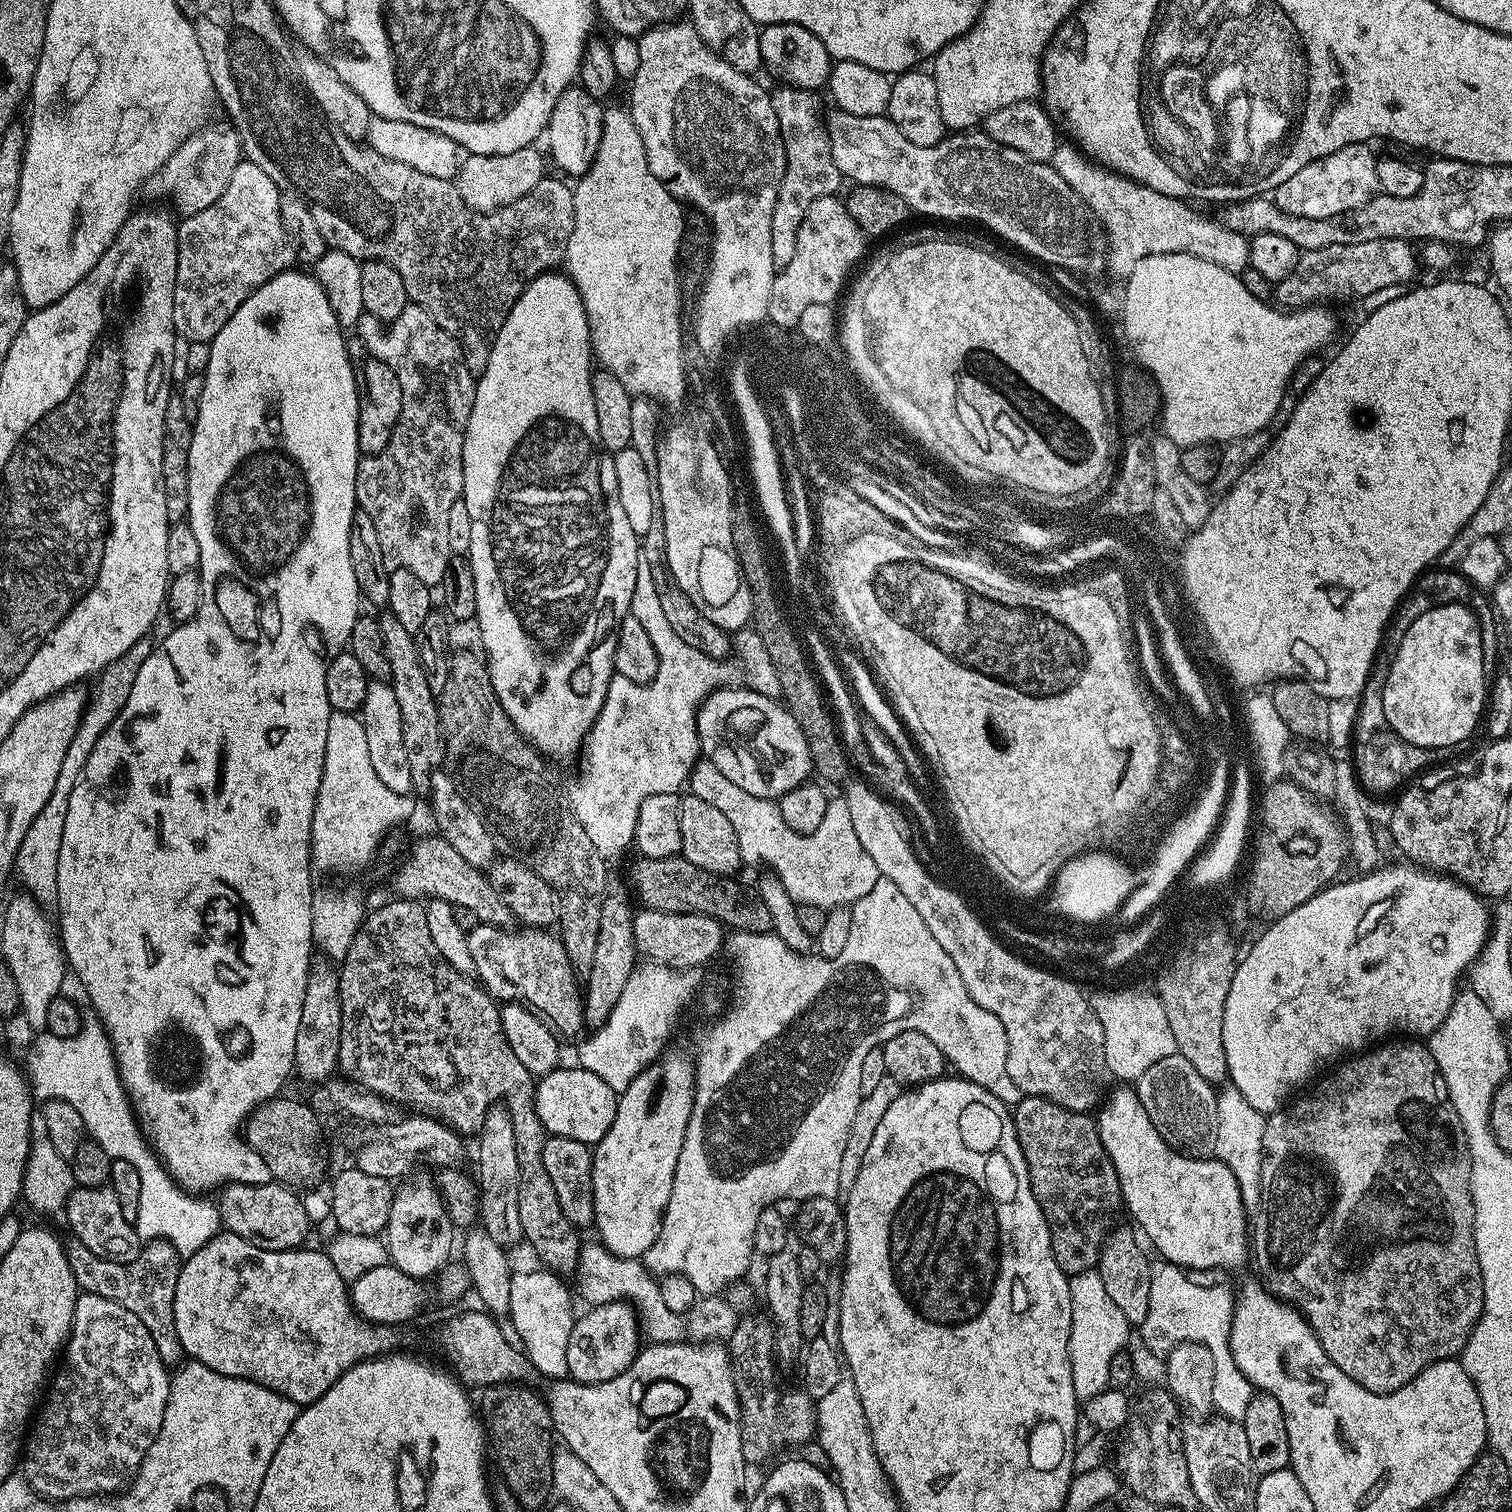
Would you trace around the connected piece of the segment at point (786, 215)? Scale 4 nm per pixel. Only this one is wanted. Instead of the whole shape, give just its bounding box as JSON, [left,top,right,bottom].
[770,86,838,270]

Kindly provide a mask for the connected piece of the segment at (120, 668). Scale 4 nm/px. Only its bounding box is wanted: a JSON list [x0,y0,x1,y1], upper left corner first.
[15,639,154,906]

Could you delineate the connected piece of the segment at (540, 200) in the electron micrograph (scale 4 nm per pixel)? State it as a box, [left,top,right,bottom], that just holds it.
[342,140,574,378]

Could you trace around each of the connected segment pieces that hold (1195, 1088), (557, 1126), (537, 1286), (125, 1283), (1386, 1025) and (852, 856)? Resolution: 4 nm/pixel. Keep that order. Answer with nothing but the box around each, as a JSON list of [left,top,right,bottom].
[[1134,1054,1217,1154],[534,1067,618,1146],[508,1270,574,1381],[66,1238,182,1366],[1222,863,1490,1112],[729,798,882,910]]

